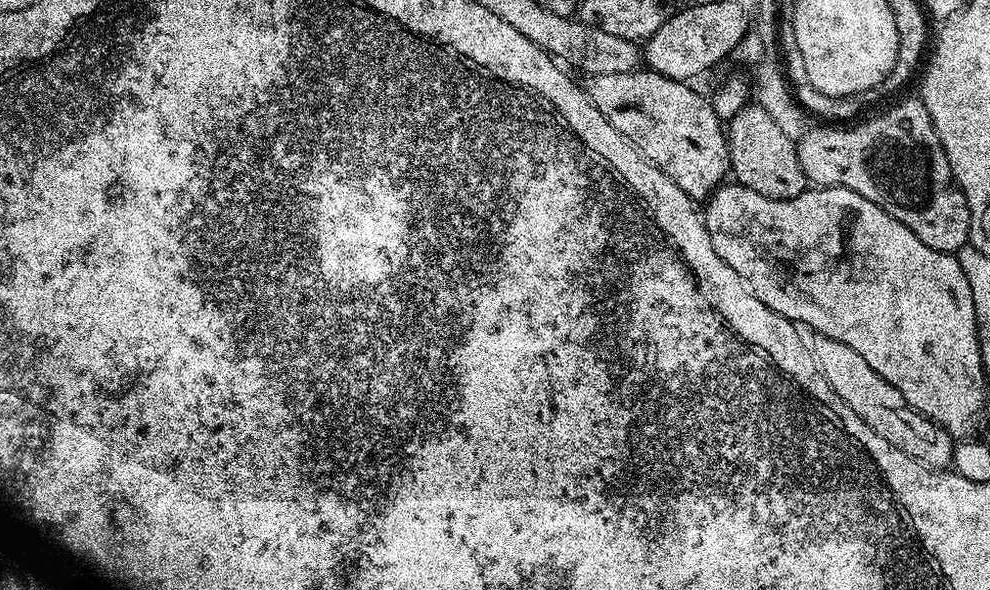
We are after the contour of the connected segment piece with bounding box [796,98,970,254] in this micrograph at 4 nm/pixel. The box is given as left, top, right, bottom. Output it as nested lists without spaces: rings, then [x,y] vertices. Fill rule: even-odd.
[[[912,98],[878,113],[877,116],[870,116],[847,126],[809,127],[796,145],[804,175],[813,185],[842,187],[869,199],[898,222],[902,222],[934,250],[953,254],[959,252],[969,243],[970,206],[962,190],[956,187],[956,182],[952,179],[946,150],[942,150],[942,142],[934,130],[934,122],[930,122],[926,106],[919,98]]]

